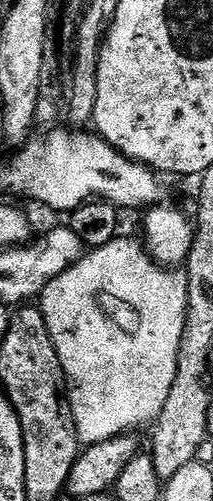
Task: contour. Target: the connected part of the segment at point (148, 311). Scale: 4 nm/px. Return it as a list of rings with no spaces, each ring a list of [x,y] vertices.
[[[123,234],[105,246],[90,249],[65,274],[53,278],[41,294],[41,307],[53,346],[57,346],[57,358],[61,358],[67,375],[80,445],[126,436],[142,424],[154,425],[177,378],[177,358],[187,321],[186,275],[158,264],[142,239],[130,240]]]

